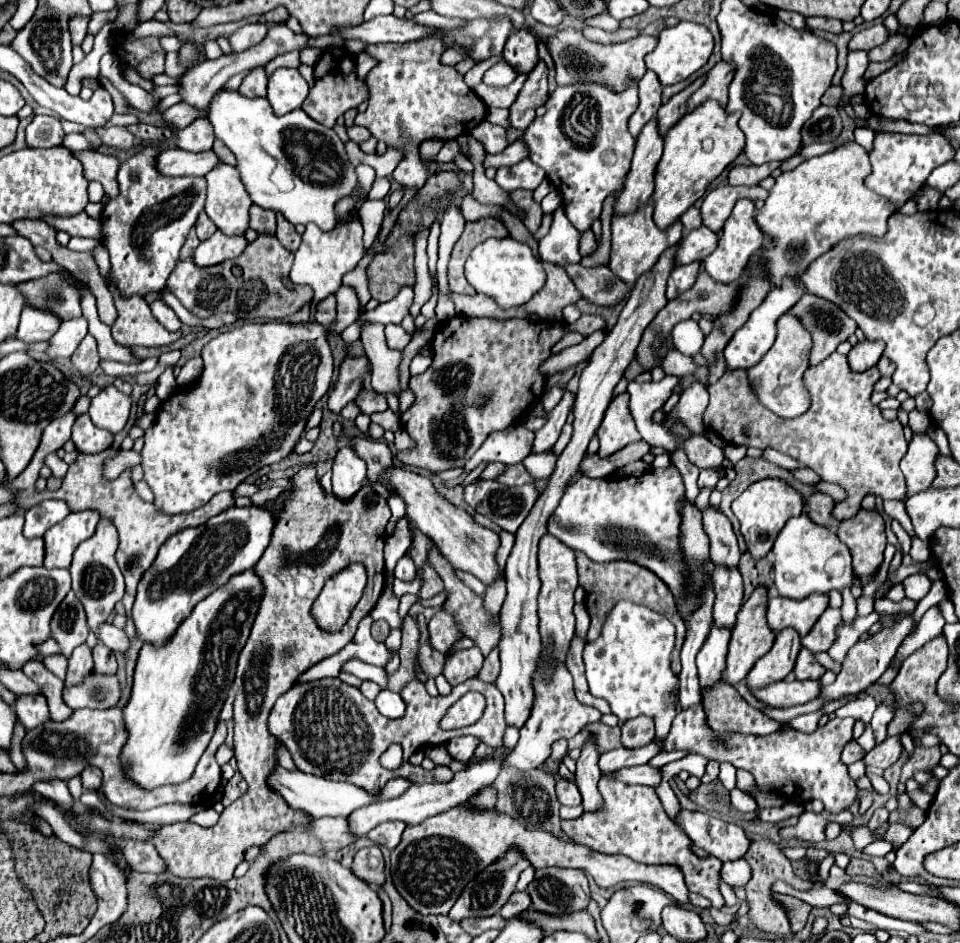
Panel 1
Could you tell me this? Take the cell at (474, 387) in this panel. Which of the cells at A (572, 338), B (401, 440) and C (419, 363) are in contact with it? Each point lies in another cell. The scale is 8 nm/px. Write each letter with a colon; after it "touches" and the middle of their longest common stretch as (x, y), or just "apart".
A: touches (558, 340)
B: touches (409, 437)
C: touches (426, 369)

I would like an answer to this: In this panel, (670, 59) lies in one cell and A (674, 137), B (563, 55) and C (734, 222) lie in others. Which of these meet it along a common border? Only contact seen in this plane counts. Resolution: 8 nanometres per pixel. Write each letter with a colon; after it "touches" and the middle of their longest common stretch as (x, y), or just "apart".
A: apart
B: touches (649, 52)
C: apart

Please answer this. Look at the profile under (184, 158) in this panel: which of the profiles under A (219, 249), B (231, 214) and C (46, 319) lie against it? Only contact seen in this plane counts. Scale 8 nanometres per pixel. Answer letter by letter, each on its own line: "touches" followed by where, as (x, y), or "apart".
A: apart
B: touches (211, 168)
C: apart

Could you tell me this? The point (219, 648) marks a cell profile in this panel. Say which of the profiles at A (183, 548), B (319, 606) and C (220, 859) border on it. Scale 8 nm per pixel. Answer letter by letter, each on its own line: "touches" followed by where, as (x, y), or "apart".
A: touches (193, 609)
B: apart
C: touches (251, 626)

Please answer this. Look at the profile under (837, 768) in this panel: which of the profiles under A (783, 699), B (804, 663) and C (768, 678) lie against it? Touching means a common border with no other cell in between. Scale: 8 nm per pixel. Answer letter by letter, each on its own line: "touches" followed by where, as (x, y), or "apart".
A: apart
B: apart
C: apart

